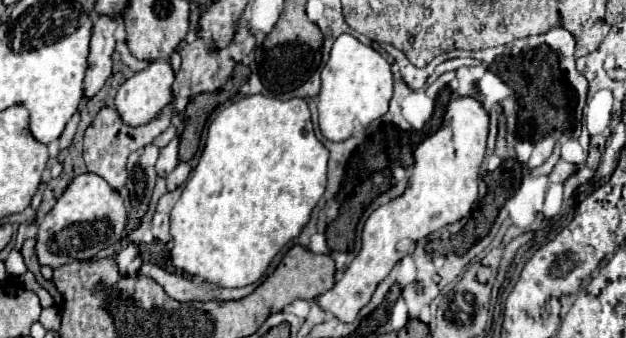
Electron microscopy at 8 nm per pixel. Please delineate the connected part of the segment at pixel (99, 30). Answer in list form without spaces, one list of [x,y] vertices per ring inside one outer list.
[[[97,17],[93,27],[93,39],[91,39],[91,53],[89,53],[89,69],[85,73],[83,81],[83,93],[87,99],[93,99],[105,81],[111,77],[111,57],[115,51],[115,39],[113,31],[117,27],[115,19],[109,17]]]

